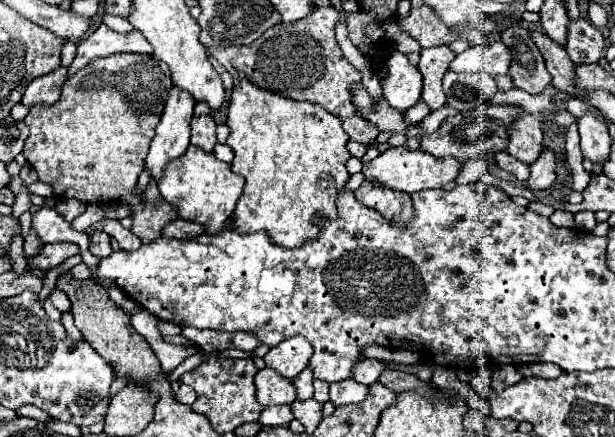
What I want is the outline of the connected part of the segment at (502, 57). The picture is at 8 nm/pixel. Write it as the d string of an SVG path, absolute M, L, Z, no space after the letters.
M498 40L486 46L468 48L450 62L450 72L488 72L490 76L506 74L510 66L510 50Z

